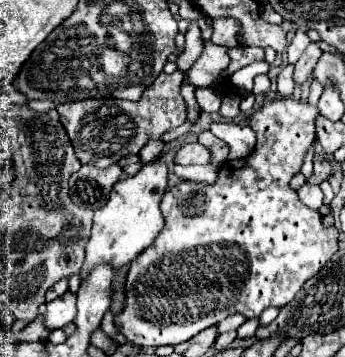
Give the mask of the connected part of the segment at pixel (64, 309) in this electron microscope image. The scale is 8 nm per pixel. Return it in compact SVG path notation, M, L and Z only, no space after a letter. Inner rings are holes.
M66 291L62 297L54 299L48 303L48 309L46 309L46 315L44 315L44 323L48 329L60 329L68 323L74 321L76 317L76 293L72 291Z

